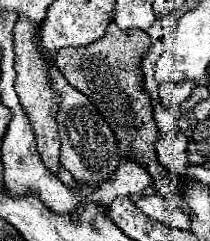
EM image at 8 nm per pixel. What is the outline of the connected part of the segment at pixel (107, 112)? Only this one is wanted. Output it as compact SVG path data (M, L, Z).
M110 23L102 39L84 47L64 47L54 55L54 63L64 75L64 79L74 89L84 93L92 101L92 105L96 105L104 121L112 127L118 145L118 157L136 159L136 163L149 172L157 192L170 199L173 193L168 176L173 175L156 159L155 143L158 131L152 117L152 99L144 89L142 59L148 51L150 37L146 35L146 31L122 31L120 27L116 27L116 23Z

